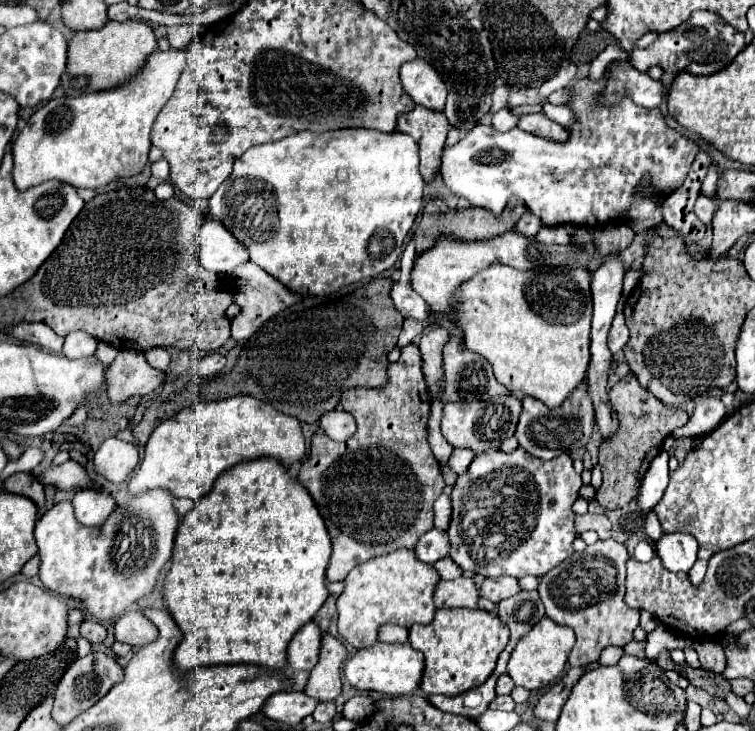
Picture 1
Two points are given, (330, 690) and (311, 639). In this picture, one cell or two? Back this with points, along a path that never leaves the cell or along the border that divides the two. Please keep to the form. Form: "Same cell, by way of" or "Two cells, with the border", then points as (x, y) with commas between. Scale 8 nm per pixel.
Two cells, with the border (310, 671), (313, 670), (313, 668), (315, 668), (315, 666), (317, 665), (317, 662), (319, 662), (319, 656), (322, 648), (324, 633)

